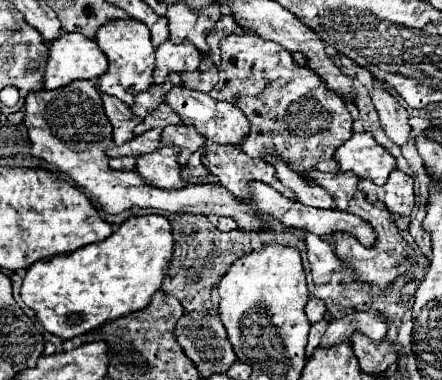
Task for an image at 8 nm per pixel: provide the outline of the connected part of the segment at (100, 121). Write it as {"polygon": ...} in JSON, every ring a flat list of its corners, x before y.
{"polygon":[[75,81,57,91,41,89,27,95,25,127,31,139,31,155,45,159,59,171,67,173,77,183,77,187,97,197,107,213,121,213,139,207,169,213,227,215,233,217,239,229,245,231,267,227,247,203,235,199,219,185,187,185,177,191,167,191,143,183,143,179,135,171,113,171,107,163,109,157,105,155,107,139,111,145,111,123,103,111,103,103,93,81]]}

